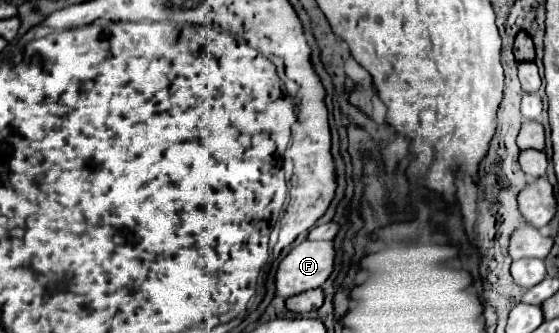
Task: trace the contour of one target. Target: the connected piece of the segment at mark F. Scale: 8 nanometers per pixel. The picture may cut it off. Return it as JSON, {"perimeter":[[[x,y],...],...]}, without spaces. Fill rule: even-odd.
{"perimeter":[[[304,241],[278,265],[276,293],[292,297],[320,287],[334,271],[334,241]]]}

